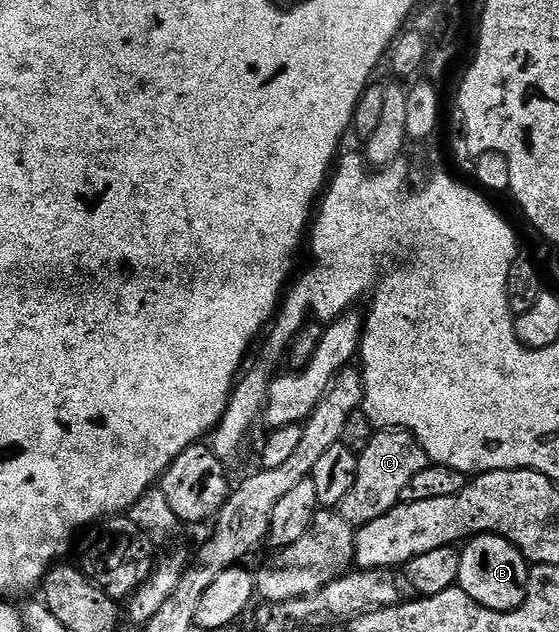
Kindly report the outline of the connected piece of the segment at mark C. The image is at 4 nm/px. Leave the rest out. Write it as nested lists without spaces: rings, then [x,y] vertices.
[[[381,429],[372,434],[366,449],[359,454],[357,481],[351,494],[339,506],[339,512],[352,526],[360,527],[384,516],[402,500],[404,490],[421,469],[429,466],[425,449],[411,432]]]

